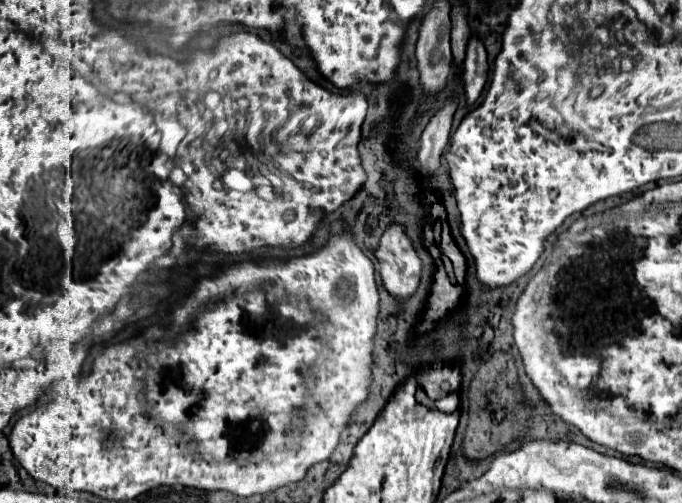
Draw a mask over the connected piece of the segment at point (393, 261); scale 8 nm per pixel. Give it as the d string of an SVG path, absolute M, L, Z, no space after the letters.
M392 225L376 249L380 261L380 275L386 289L398 299L406 299L418 287L422 263L412 249L412 241L398 225Z

